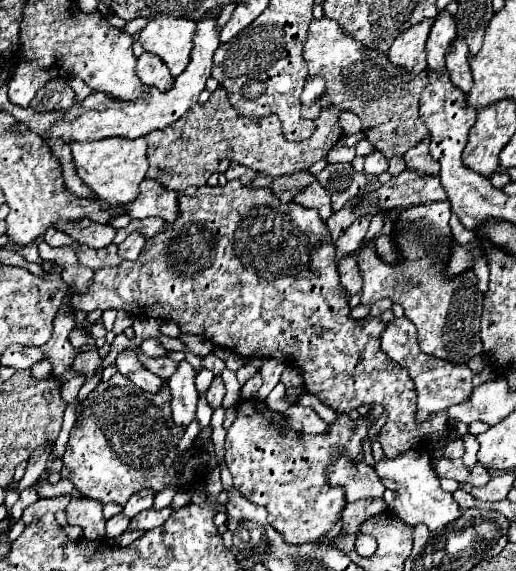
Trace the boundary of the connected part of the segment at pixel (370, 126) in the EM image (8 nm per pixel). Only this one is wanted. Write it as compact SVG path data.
M329 17L311 21L307 41L303 45L303 57L307 61L309 75L325 77L327 81L325 103L353 111L361 119L367 139L387 159L403 157L429 135L429 129L419 119L419 97L427 85L425 71L419 75L401 73L393 63L389 63L387 55L345 37L341 27Z

